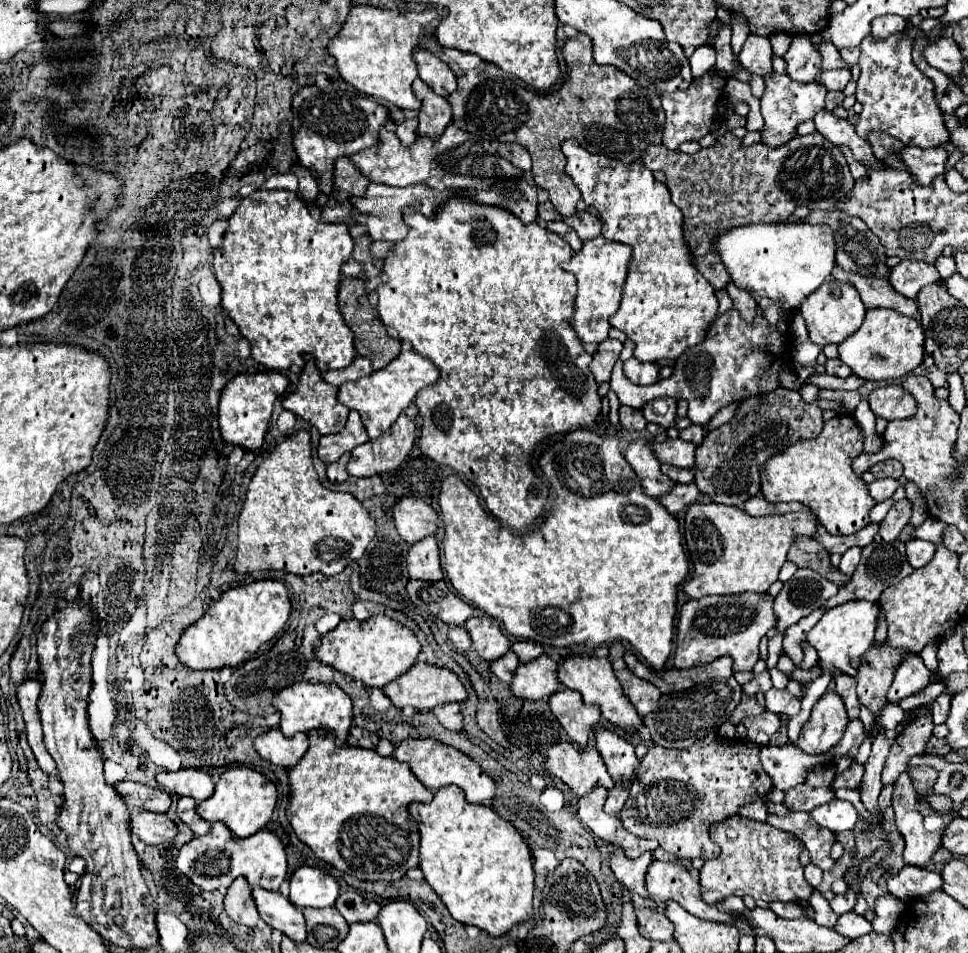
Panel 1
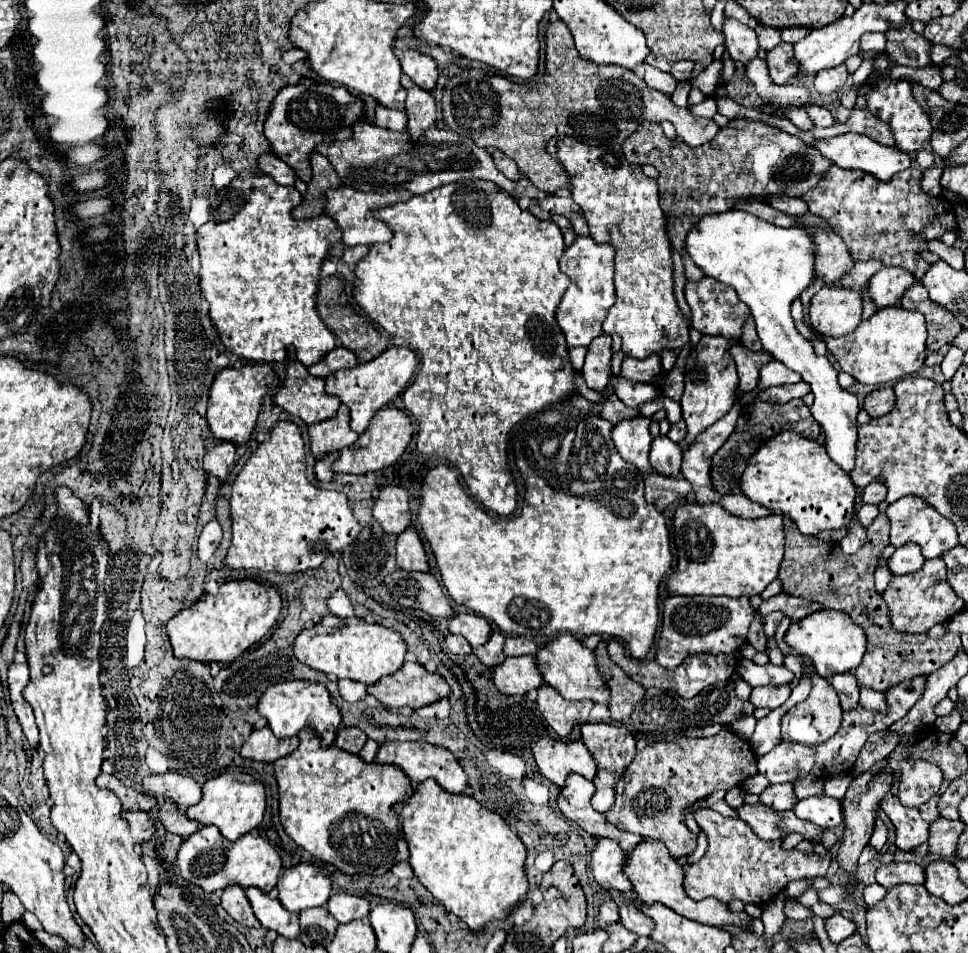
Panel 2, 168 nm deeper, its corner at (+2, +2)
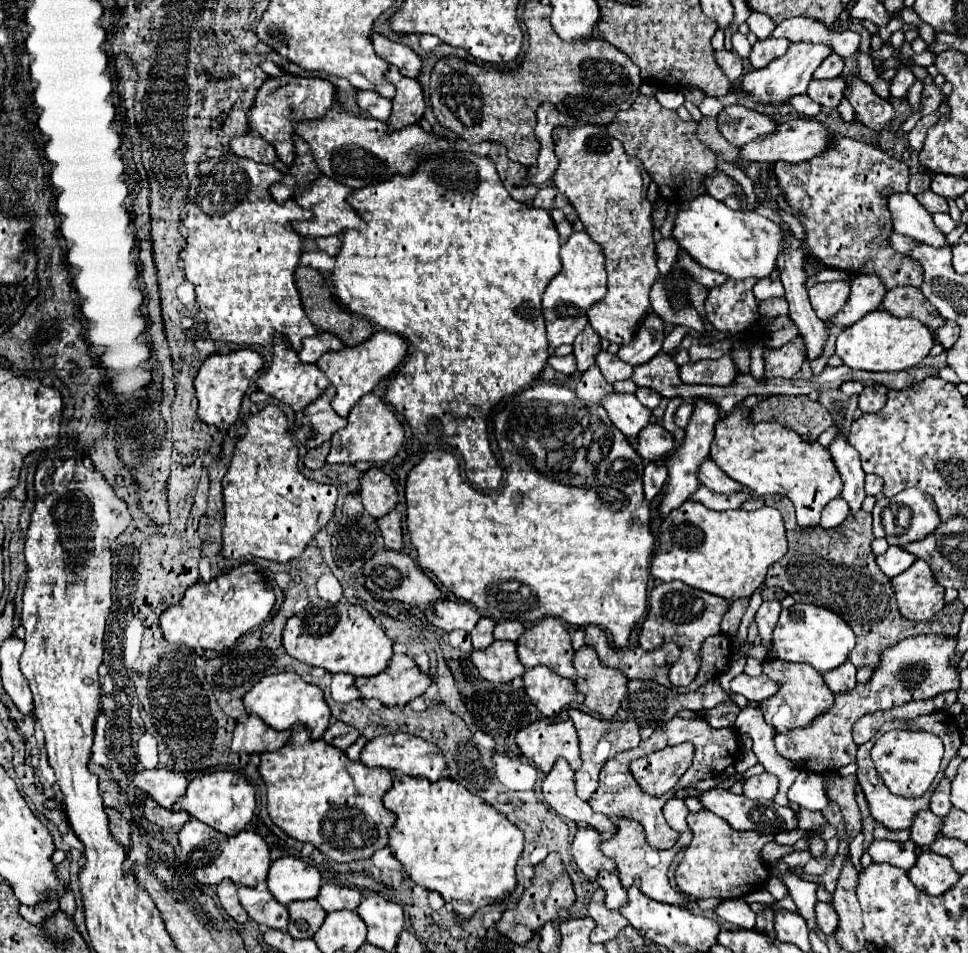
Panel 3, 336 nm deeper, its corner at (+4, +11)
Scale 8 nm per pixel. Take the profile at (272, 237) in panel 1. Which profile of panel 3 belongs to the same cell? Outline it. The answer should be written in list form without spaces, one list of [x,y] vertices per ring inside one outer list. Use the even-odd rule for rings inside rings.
[[[221,153],[219,157],[211,157],[211,159],[201,161],[199,163],[199,175],[189,183],[189,203],[185,207],[187,217],[183,219],[183,223],[191,233],[187,237],[187,247],[181,251],[181,261],[183,261],[183,271],[187,275],[187,281],[191,281],[195,285],[197,303],[199,303],[199,309],[205,313],[207,329],[209,329],[213,341],[229,341],[229,343],[235,343],[235,345],[241,345],[241,347],[273,345],[273,335],[283,333],[291,341],[293,349],[299,351],[305,337],[311,337],[311,335],[319,333],[317,327],[305,315],[305,309],[303,309],[303,303],[301,303],[301,297],[299,297],[299,289],[295,285],[295,271],[299,267],[299,259],[301,259],[301,253],[303,253],[303,241],[301,241],[301,235],[291,225],[291,221],[309,221],[309,219],[313,219],[313,213],[299,207],[295,201],[287,201],[285,205],[279,205],[279,203],[273,201],[269,189],[271,189],[271,185],[281,181],[281,177],[283,177],[283,173],[279,169],[275,169],[273,165],[261,165],[261,163],[231,155],[231,153]]]

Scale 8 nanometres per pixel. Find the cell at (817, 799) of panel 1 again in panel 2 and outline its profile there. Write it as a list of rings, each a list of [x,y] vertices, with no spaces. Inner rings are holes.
[[[783,782],[783,784],[769,784],[761,794],[759,802],[763,806],[769,806],[773,810],[791,810],[795,806],[795,796],[793,796],[793,784]]]

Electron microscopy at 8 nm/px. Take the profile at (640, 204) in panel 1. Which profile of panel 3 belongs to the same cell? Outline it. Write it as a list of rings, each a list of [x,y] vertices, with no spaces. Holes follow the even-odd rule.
[[[605,127],[559,129],[555,135],[555,155],[559,157],[559,169],[553,175],[553,183],[577,209],[585,231],[603,247],[607,259],[609,291],[601,303],[587,309],[589,325],[599,337],[627,345],[637,335],[641,321],[651,313],[649,291],[661,277],[651,223],[653,203],[647,199],[651,179],[641,161],[625,155],[623,145]]]

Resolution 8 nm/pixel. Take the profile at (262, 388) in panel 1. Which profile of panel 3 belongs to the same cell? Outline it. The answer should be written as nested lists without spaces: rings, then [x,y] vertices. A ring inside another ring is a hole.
[[[239,349],[229,355],[211,355],[201,365],[197,377],[195,377],[195,393],[199,399],[199,417],[207,425],[215,425],[217,429],[229,429],[237,419],[241,411],[243,395],[249,387],[249,379],[241,371],[261,371],[263,369],[263,357],[253,349]]]

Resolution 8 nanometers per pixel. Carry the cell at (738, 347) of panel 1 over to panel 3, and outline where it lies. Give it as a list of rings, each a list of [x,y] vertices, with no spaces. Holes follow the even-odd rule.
[[[693,397],[689,401],[693,403],[693,417],[689,419],[689,425],[685,427],[685,437],[683,437],[681,445],[673,451],[673,455],[665,463],[665,467],[669,471],[669,483],[667,483],[667,493],[663,497],[663,503],[659,507],[661,517],[665,517],[673,509],[677,509],[683,501],[687,501],[697,491],[697,485],[699,485],[697,469],[703,463],[703,459],[709,455],[709,447],[713,441],[713,429],[715,429],[715,423],[719,421],[719,407],[713,401],[709,401],[705,397]]]

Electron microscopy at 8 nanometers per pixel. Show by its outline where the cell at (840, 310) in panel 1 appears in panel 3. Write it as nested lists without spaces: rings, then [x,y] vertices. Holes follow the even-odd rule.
[[[831,281],[831,283],[817,283],[809,289],[809,301],[813,311],[821,321],[831,321],[849,299],[851,285],[847,281]]]

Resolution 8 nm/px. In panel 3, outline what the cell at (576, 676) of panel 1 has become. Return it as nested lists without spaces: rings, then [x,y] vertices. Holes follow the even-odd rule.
[[[545,617],[535,627],[527,629],[517,641],[519,661],[533,669],[545,665],[565,679],[577,679],[573,669],[573,645],[571,635],[557,617]]]

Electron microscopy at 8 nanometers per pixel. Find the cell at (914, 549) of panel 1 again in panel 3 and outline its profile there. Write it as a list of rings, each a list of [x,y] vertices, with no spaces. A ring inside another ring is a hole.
[[[889,547],[883,555],[877,557],[877,565],[889,579],[905,571],[913,561],[915,561],[913,553],[905,553],[903,547]]]

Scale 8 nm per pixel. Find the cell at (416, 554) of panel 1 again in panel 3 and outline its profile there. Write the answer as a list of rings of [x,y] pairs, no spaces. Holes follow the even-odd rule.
[[[391,511],[385,517],[377,519],[383,539],[385,539],[385,547],[397,553],[403,553],[403,527],[401,527],[401,513],[399,511]]]

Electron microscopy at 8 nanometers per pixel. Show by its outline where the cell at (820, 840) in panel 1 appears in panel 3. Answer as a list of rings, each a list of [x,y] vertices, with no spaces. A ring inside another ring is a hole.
[[[709,789],[709,791],[701,793],[699,799],[703,801],[705,809],[715,813],[717,817],[723,817],[737,831],[759,831],[765,835],[777,835],[781,831],[797,829],[797,825],[799,825],[799,815],[789,807],[777,805],[775,801],[751,801],[745,795],[735,795],[731,791],[723,791],[723,789]]]

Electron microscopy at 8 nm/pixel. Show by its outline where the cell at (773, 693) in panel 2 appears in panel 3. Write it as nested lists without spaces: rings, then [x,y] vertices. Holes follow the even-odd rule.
[[[741,673],[731,681],[729,687],[733,693],[741,693],[751,703],[761,703],[761,701],[773,697],[773,693],[777,693],[775,681],[769,681],[769,677],[765,677],[765,675],[749,677],[749,675]]]

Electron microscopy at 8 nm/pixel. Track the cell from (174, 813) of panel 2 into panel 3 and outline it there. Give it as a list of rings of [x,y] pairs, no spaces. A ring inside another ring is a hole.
[[[153,799],[145,801],[145,817],[149,823],[157,825],[157,827],[169,827],[179,831],[191,817],[185,811],[173,811],[173,809],[161,809],[161,805],[157,805]]]

